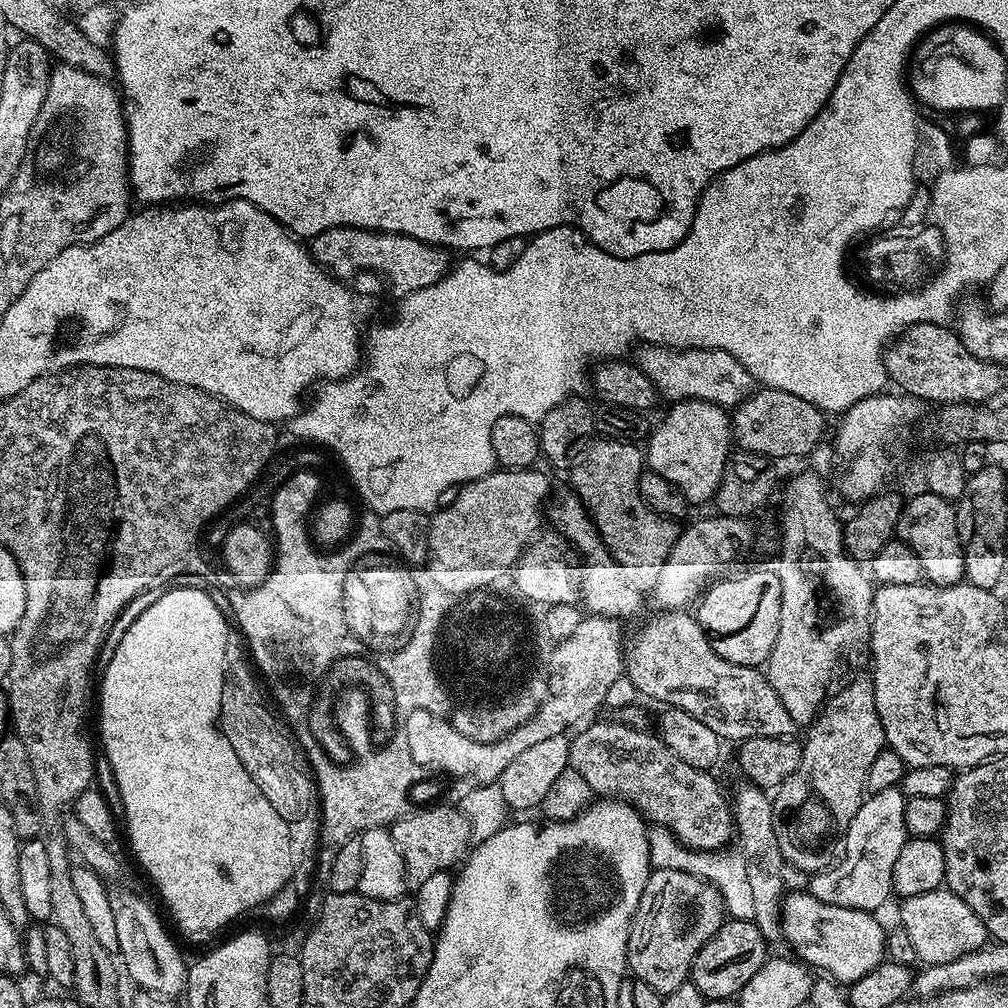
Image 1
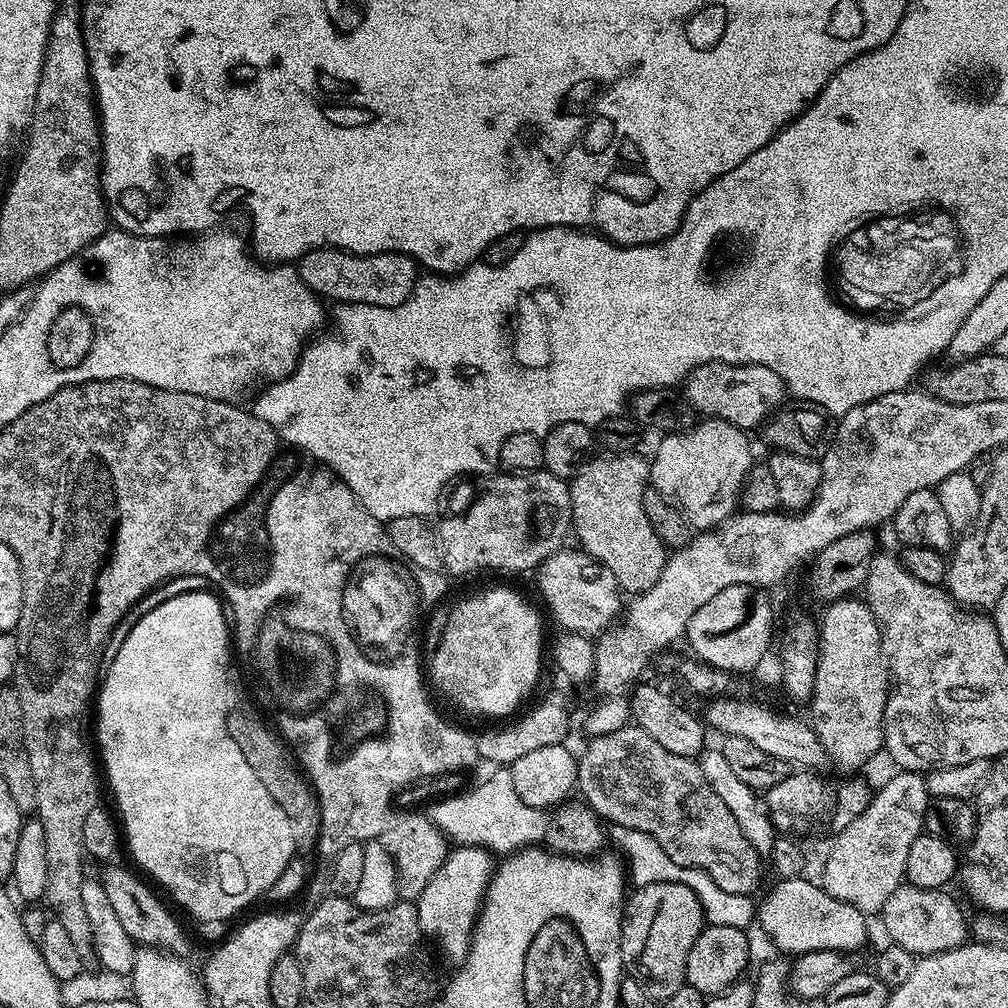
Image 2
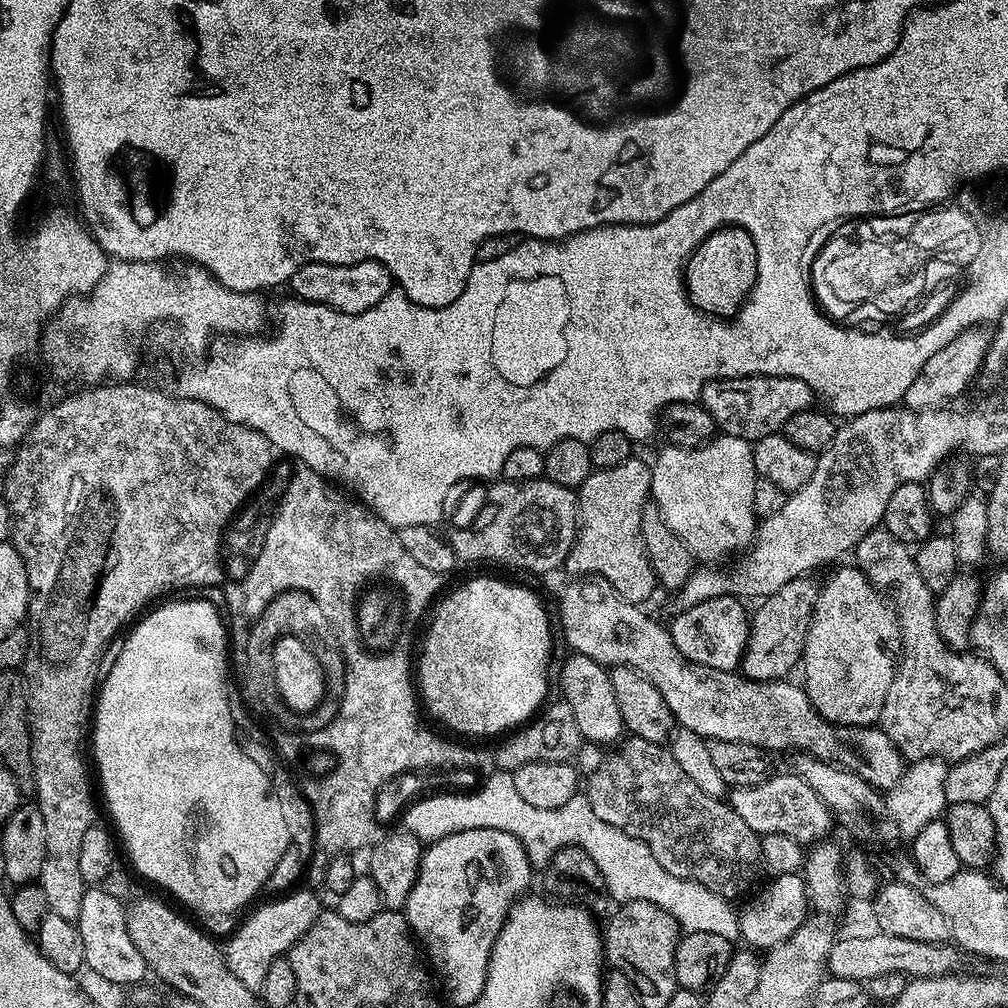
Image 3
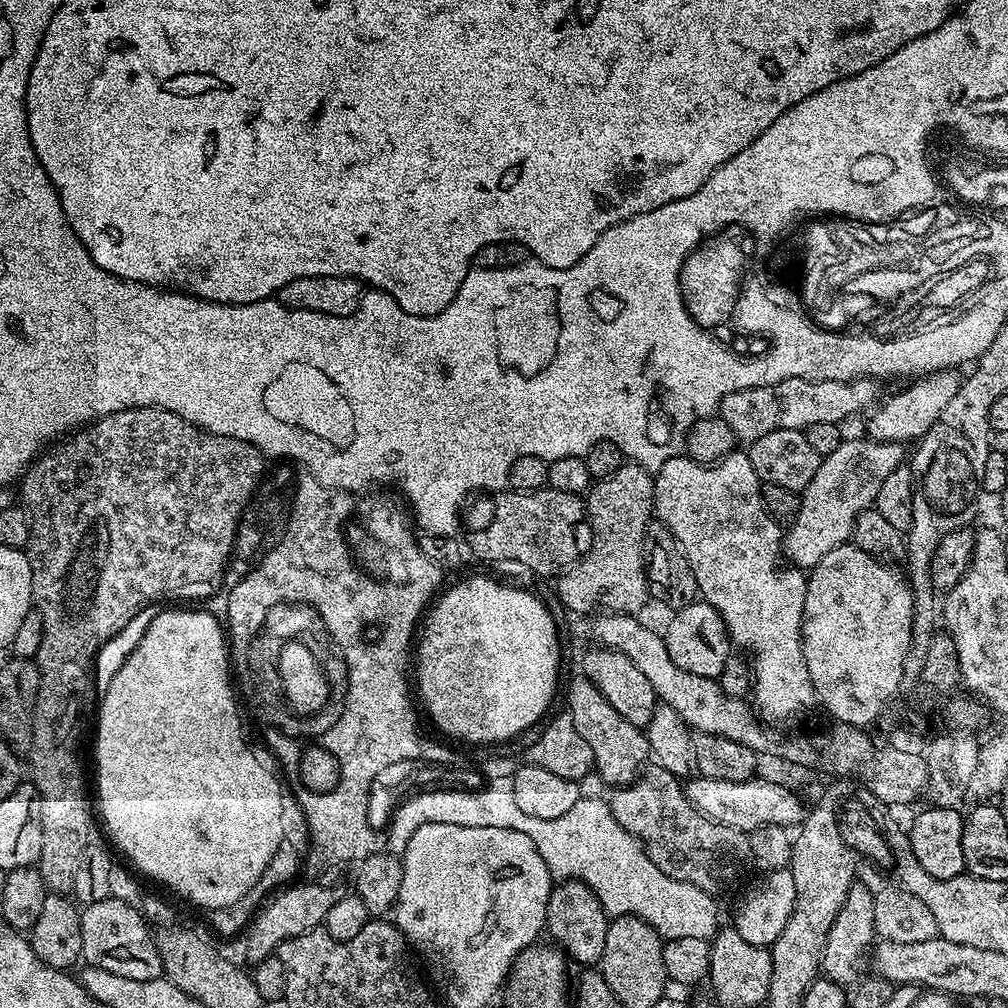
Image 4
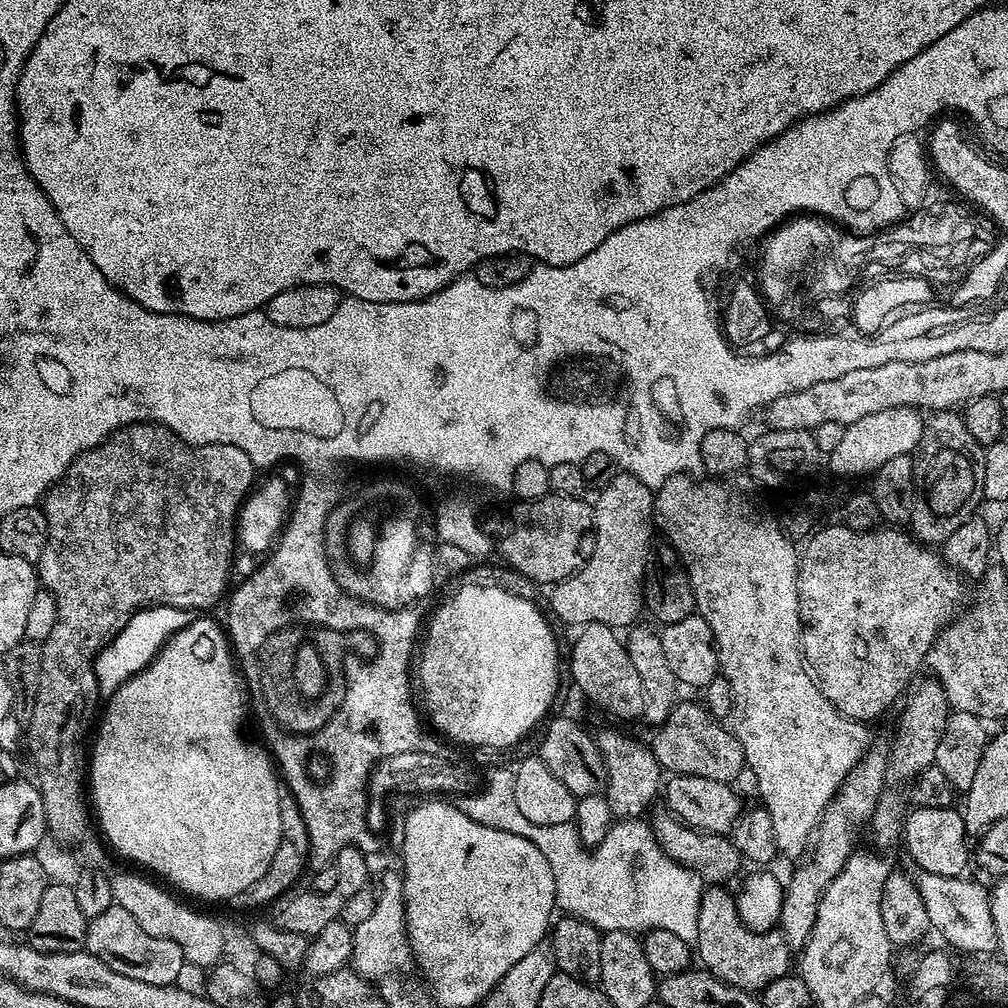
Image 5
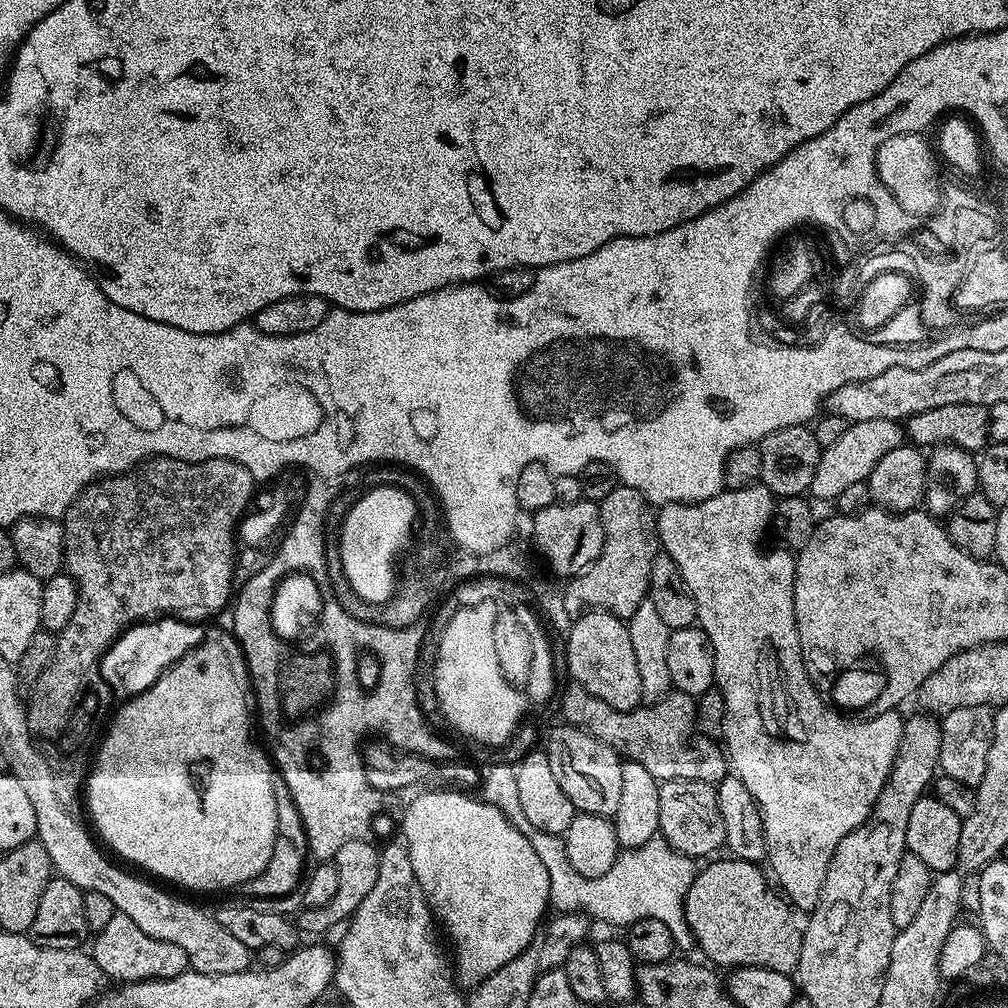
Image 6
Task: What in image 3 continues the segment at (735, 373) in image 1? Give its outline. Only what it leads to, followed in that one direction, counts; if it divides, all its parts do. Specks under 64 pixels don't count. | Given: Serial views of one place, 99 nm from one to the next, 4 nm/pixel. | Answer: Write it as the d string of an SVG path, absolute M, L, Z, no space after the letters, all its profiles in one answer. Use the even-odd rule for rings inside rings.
M735 376L712 380L700 391L699 403L714 418L717 429L725 436L741 436L755 442L780 432L794 414L813 407L814 393L806 382L789 376Z

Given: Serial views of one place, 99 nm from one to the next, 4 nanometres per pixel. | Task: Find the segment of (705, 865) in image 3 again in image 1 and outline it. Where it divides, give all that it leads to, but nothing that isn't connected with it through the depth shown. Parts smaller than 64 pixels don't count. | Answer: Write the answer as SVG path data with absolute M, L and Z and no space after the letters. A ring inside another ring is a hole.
M618 720L591 724L571 737L568 764L585 778L595 795L631 804L645 821L668 829L693 851L717 851L727 845L734 830L731 807L709 771L697 770L675 757L655 733L647 735Z

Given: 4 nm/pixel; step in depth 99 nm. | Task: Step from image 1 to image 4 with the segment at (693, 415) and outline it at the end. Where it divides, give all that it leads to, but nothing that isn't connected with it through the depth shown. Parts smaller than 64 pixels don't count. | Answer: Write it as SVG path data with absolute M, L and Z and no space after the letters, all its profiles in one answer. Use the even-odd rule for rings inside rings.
M737 450L726 458L722 458L717 464L699 464L696 460L691 460L686 454L681 454L670 458L662 467L655 469L654 483L652 485L652 502L654 505L655 519L660 520L674 534L674 538L680 543L681 550L686 554L690 562L690 570L694 570L694 582L696 591L702 597L703 603L714 606L722 618L722 622L728 631L729 641L741 648L747 659L750 661L752 669L752 690L751 699L754 701L755 711L761 721L772 726L780 726L783 720L792 720L795 716L800 716L811 704L817 703L816 691L810 682L810 670L806 666L806 658L803 657L803 642L801 640L800 625L804 623L804 603L806 602L806 586L808 585L807 575L795 566L788 568L776 568L782 561L782 528L772 521L770 514L764 509L762 494L760 489L762 482L758 474L754 474L754 466L750 466L750 458L747 451Z

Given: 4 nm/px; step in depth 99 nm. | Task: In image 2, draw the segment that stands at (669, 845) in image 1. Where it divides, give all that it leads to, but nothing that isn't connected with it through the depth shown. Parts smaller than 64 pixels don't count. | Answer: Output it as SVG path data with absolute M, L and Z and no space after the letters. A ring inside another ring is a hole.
M613 827L610 832L610 840L617 844L619 855L626 861L626 872L631 883L636 888L645 888L651 884L674 883L688 886L698 898L698 902L704 911L704 919L708 924L718 926L734 926L745 930L753 927L758 916L758 908L751 895L730 894L715 884L714 880L707 876L701 868L683 868L669 862L662 862L662 853L658 842L646 833L638 830Z

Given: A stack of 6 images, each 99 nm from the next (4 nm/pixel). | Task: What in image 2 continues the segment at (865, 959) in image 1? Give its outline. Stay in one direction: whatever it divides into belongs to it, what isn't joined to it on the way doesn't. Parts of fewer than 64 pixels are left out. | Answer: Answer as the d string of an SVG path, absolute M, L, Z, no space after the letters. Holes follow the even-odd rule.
M808 878L795 880L777 879L776 885L758 904L758 928L768 935L768 940L777 948L776 952L803 954L818 950L834 950L845 954L856 951L868 940L868 924L865 913L854 906L834 898L824 891L819 883L811 884Z

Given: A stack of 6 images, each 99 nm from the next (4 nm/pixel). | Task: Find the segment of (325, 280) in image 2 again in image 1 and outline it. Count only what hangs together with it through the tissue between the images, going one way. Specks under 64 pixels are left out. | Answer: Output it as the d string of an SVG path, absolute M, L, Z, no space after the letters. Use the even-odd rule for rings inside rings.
M331 228L311 237L310 251L315 260L341 282L351 281L351 276L356 276L359 272L381 272L388 279L389 286L394 291L400 292L399 294L434 286L434 282L438 282L450 271L449 253L445 249L436 248L433 244L427 244L418 238L410 238L397 232L371 232L368 228Z

